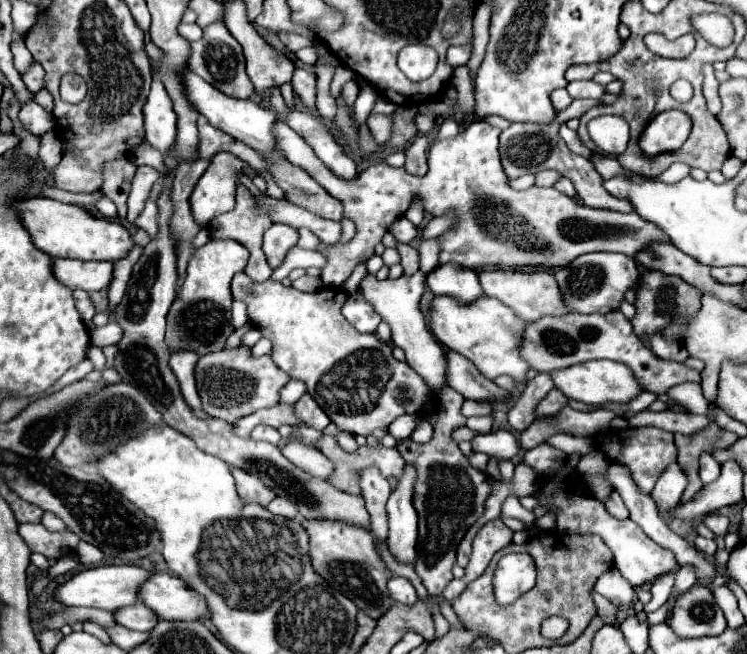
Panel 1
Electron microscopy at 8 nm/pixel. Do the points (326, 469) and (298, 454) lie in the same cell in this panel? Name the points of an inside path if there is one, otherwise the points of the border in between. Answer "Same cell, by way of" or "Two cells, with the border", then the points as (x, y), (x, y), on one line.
Same cell, by way of (312, 462)

